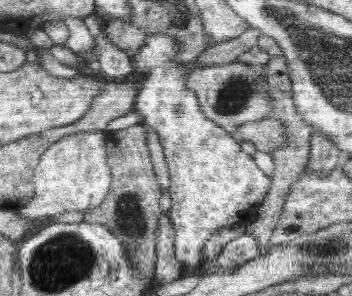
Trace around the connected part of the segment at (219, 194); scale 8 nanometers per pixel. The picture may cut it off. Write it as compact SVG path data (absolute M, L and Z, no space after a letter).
M151 34L147 43L138 49L137 55L132 58L134 73L142 74L139 93L136 95L133 110L142 115L142 123L152 128L162 144L165 161L168 165L170 185L168 193L172 208L168 213L175 231L173 246L176 259L181 263L184 276L192 276L195 267L203 266L201 251L207 239L218 230L226 226L240 223L246 213L256 214L259 205L271 188L271 177L268 177L254 161L253 156L244 153L242 147L232 135L216 125L205 116L200 109L195 91L185 84L191 69L187 65L178 65L174 62L180 44L164 34Z

